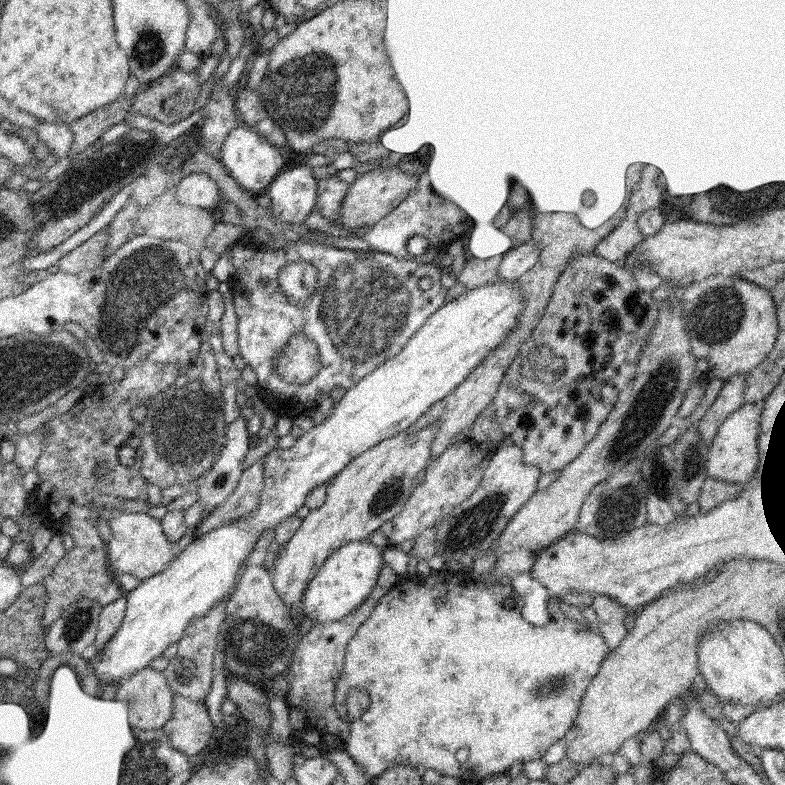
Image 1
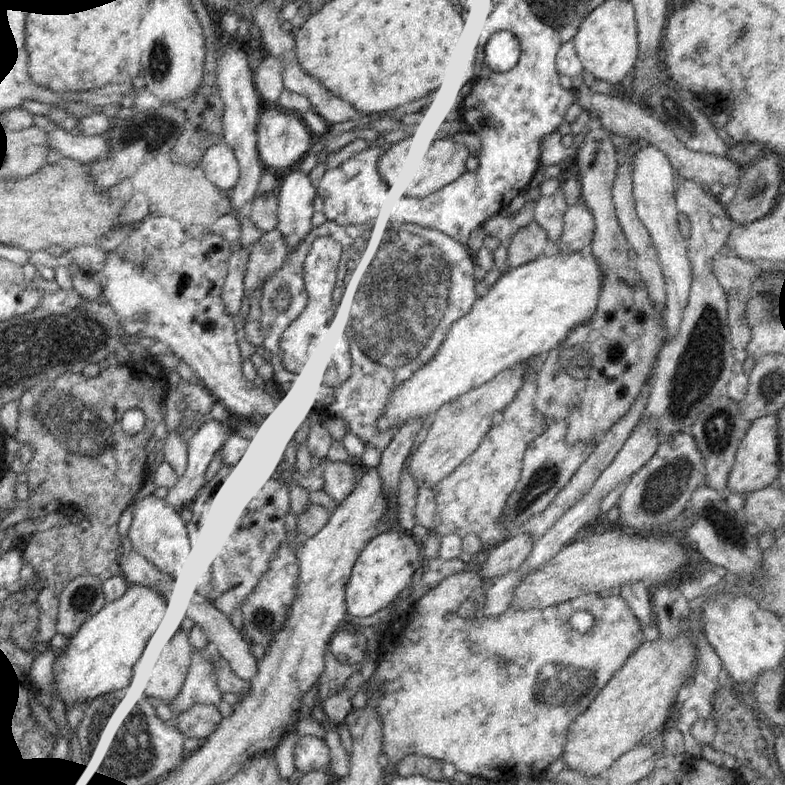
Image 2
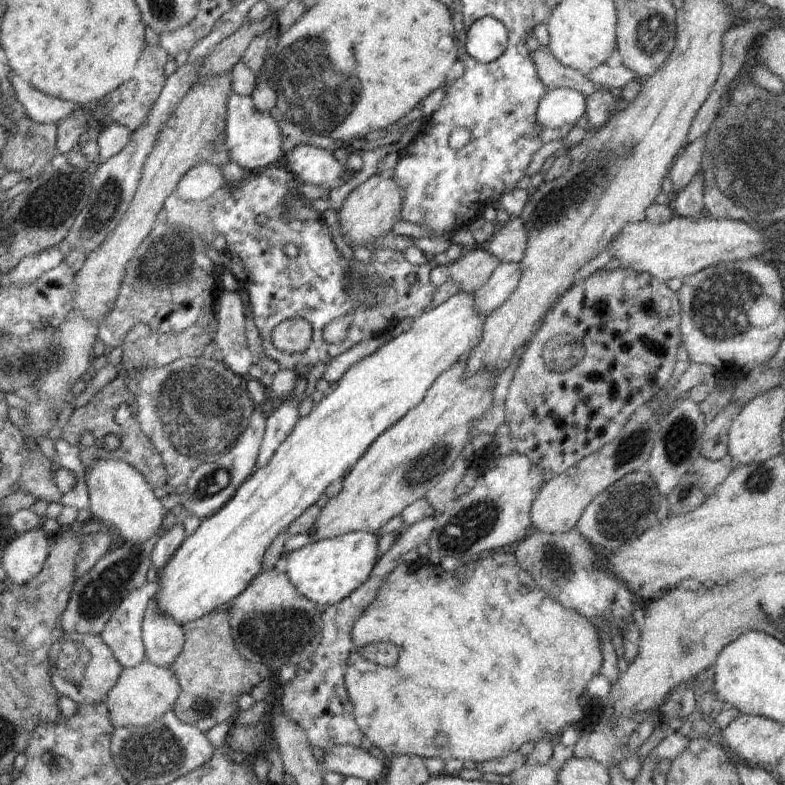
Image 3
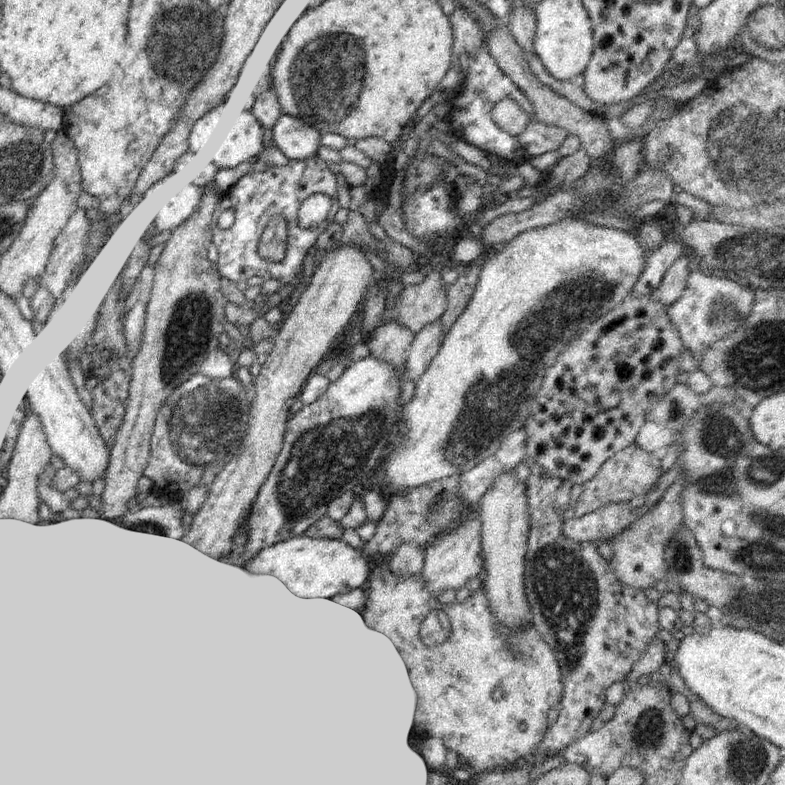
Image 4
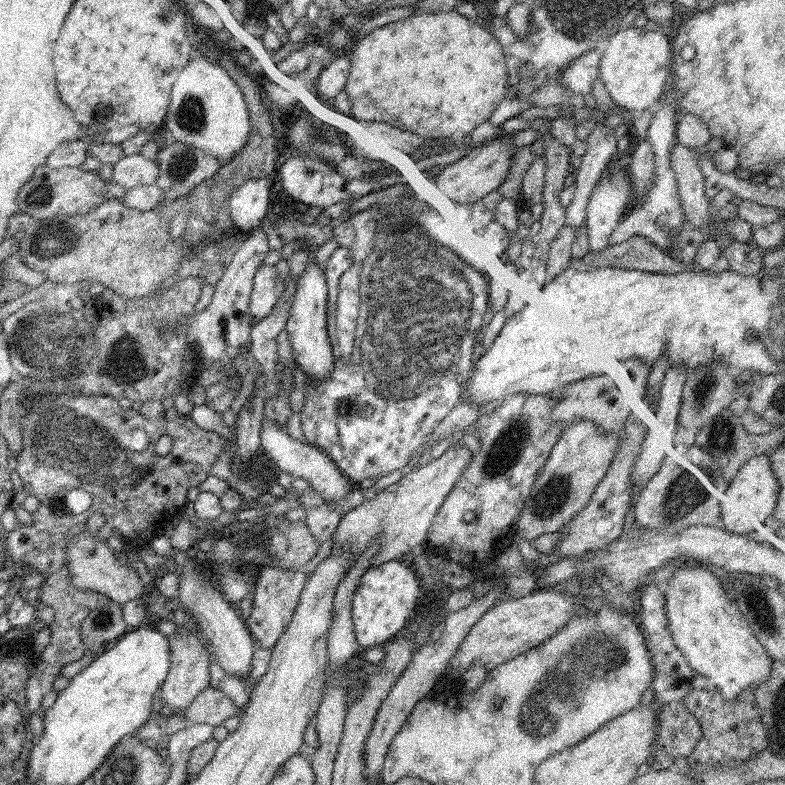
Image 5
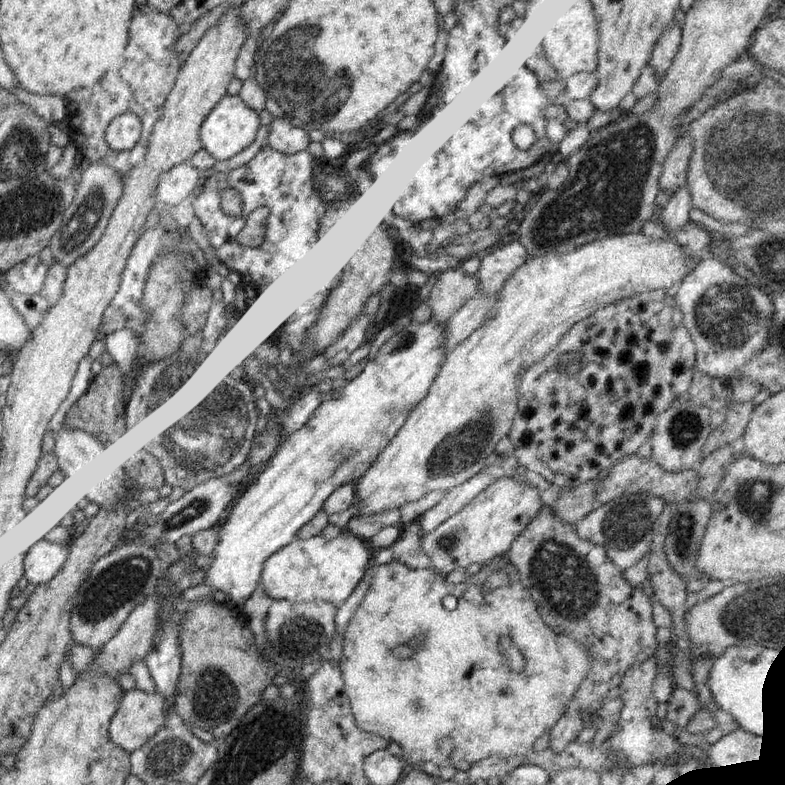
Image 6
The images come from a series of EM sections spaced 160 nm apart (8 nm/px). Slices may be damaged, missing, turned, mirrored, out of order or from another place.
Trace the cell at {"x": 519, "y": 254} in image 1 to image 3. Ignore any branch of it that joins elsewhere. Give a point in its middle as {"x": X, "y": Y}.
{"x": 502, "y": 285}

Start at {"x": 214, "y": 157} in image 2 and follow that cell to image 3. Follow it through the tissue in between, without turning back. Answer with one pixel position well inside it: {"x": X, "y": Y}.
{"x": 201, "y": 183}

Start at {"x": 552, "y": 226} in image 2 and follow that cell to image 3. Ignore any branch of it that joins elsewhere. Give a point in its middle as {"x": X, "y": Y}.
{"x": 509, "y": 244}

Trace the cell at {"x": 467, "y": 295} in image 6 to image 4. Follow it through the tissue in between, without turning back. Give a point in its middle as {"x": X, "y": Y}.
{"x": 418, "y": 305}

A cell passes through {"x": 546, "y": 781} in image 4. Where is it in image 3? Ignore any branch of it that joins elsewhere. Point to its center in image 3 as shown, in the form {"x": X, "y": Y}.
{"x": 590, "y": 779}

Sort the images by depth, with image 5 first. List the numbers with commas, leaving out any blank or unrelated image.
5, 2, 1, 3, 6, 4

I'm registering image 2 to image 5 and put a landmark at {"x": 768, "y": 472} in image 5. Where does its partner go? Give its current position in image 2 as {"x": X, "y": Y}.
{"x": 763, "y": 444}

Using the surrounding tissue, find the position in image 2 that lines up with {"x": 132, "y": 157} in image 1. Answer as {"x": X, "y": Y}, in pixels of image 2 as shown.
{"x": 145, "y": 136}

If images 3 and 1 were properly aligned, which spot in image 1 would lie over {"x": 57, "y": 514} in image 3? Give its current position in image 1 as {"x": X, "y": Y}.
{"x": 44, "y": 534}

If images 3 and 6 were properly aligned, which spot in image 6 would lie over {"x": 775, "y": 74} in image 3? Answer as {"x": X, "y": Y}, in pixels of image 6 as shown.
{"x": 782, "y": 81}

